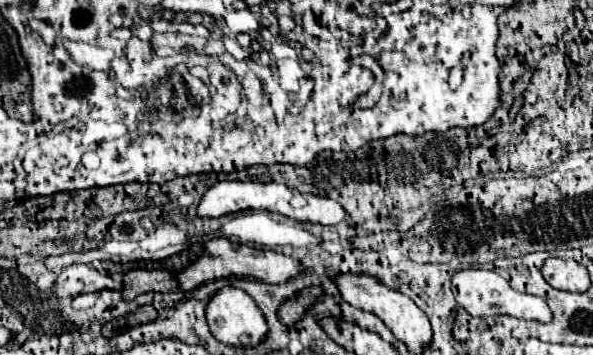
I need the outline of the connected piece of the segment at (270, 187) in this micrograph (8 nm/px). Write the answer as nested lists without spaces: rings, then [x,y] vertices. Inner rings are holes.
[[[218,182],[212,186],[206,196],[202,196],[196,214],[200,218],[218,218],[224,214],[234,214],[240,210],[268,210],[282,216],[288,216],[298,222],[310,222],[310,224],[322,224],[322,226],[334,226],[344,218],[344,208],[330,198],[320,198],[312,194],[300,194],[298,190],[290,190],[284,184],[262,184],[262,182]]]

